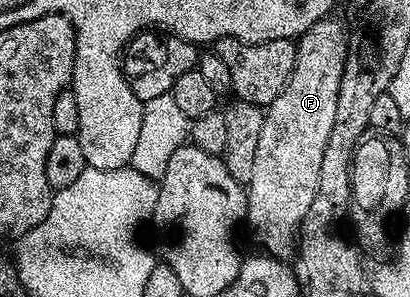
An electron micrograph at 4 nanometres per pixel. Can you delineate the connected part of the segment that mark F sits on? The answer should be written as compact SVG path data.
M334 18L318 20L311 29L303 36L298 37L295 46L295 65L293 66L293 74L289 78L289 82L285 86L285 90L281 90L281 94L277 94L277 98L273 98L273 102L266 105L263 114L263 125L261 126L261 134L257 138L257 150L253 154L253 178L251 183L246 185L247 194L247 218L246 223L251 224L251 228L255 231L255 240L260 244L262 251L266 255L274 257L276 260L284 262L290 261L297 252L297 233L299 223L305 218L305 214L309 214L309 206L313 206L313 198L317 198L317 177L321 174L321 157L325 155L325 141L329 139L329 130L333 130L333 117L337 110L337 94L341 86L341 74L343 73L343 63L347 57L347 42L349 39L348 29L343 29L343 24Z

